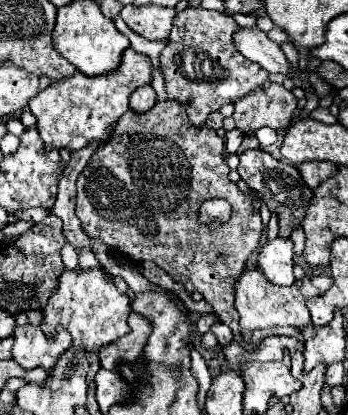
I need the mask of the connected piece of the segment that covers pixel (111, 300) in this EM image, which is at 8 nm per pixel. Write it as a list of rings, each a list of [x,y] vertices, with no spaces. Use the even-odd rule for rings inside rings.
[[[102,267],[94,269],[64,269],[58,277],[58,285],[54,289],[54,295],[48,299],[46,307],[42,309],[44,321],[42,331],[48,337],[54,337],[56,325],[62,323],[68,327],[74,345],[84,345],[86,351],[92,355],[98,351],[100,345],[112,343],[118,337],[130,333],[128,327],[128,315],[130,315],[130,299],[120,293],[114,285],[114,281],[104,273]]]

